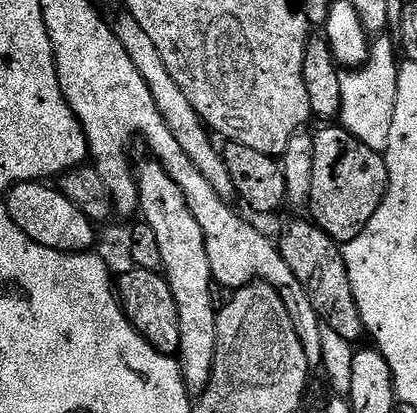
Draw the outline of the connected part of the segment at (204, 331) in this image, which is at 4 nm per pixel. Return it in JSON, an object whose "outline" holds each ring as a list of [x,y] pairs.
{"outline":[[[159,161],[144,163],[135,168],[136,184],[140,194],[139,214],[143,222],[154,229],[158,246],[162,252],[163,276],[174,293],[174,305],[178,305],[178,325],[182,329],[182,341],[178,358],[184,383],[189,392],[199,393],[210,385],[210,373],[214,369],[216,356],[217,311],[211,300],[211,285],[214,282],[210,273],[210,257],[206,249],[206,237],[198,225],[197,218],[190,211],[182,189],[166,173]]]}

